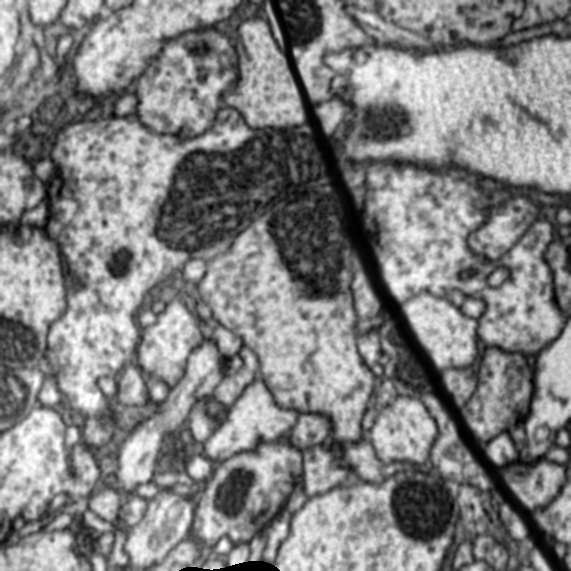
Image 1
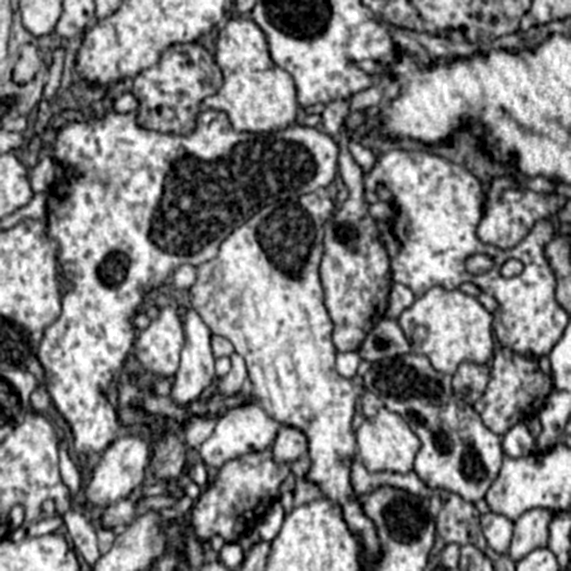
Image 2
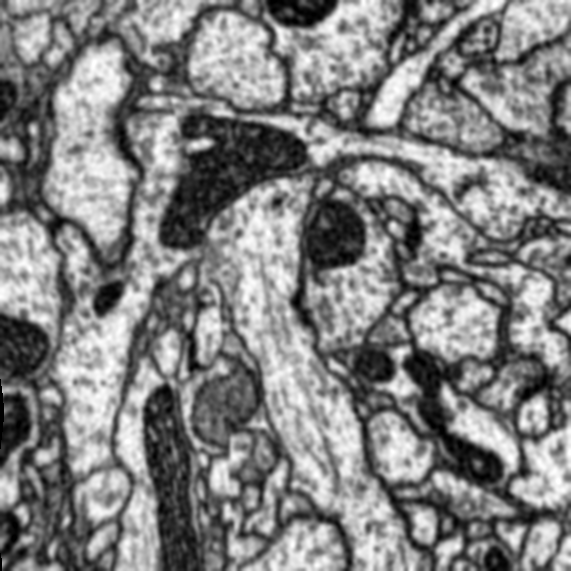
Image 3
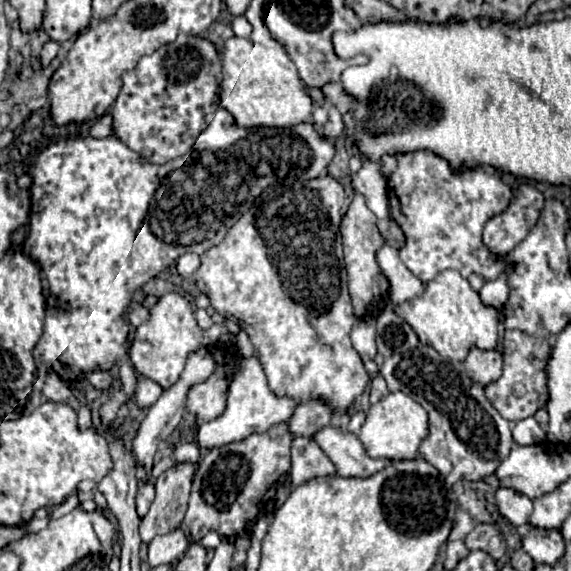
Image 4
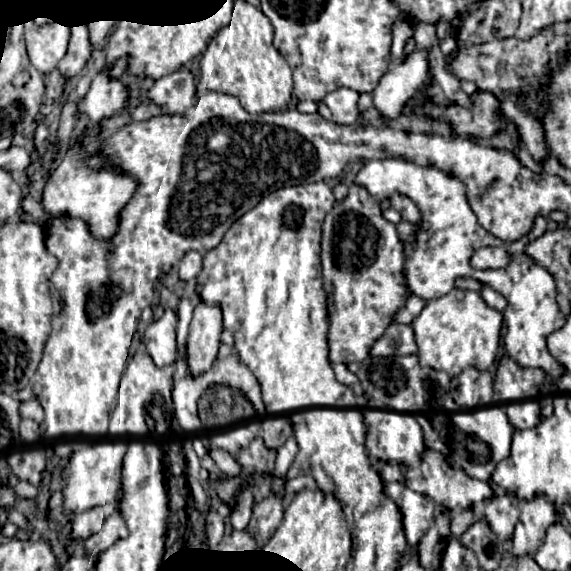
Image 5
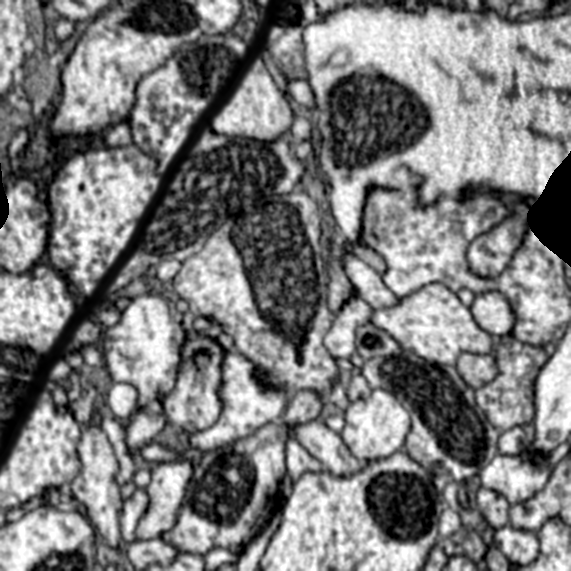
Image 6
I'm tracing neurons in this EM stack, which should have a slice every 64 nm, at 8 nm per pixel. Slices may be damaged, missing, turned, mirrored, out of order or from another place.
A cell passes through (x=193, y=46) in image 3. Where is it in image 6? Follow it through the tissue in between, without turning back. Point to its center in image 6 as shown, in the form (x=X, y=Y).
(x=246, y=102)

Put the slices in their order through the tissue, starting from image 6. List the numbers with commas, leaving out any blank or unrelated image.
6, 4, 1, 2, 5, 3

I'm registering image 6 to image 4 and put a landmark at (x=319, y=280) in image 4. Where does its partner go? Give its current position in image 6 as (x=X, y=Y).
(x=293, y=290)

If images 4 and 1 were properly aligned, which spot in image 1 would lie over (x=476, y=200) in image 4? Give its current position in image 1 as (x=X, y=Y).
(x=460, y=218)

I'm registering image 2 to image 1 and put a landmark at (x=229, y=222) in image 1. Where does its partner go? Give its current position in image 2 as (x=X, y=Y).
(x=215, y=229)

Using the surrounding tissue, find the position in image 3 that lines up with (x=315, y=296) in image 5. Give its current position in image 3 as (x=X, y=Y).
(x=303, y=280)

